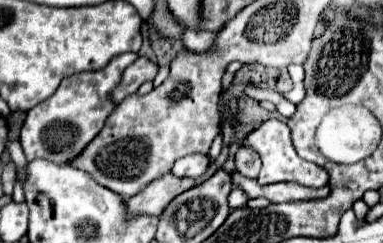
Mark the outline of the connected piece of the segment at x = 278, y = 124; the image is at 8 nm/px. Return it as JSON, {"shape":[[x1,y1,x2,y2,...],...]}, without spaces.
{"shape":[[269,119,265,123,261,123,257,129,253,129,241,143,243,147,251,147,259,157,261,157,261,173,257,177,259,185,269,185,269,183,281,183,281,181,293,181,299,185,307,185,307,187,323,187,329,181,329,175,325,173,325,169,321,169,319,165,301,159,293,145,291,145,291,137,289,137,289,127,285,121,281,119]]}

